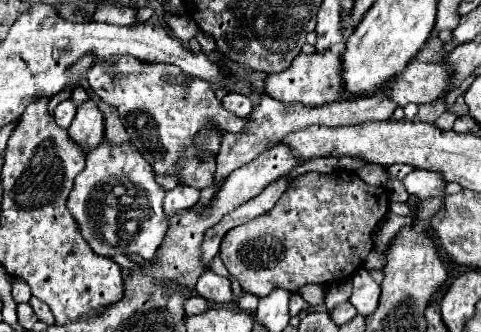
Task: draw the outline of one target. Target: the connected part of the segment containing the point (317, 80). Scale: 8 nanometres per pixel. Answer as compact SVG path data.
M332 50L314 52L314 54L298 54L290 68L268 74L264 80L264 90L270 98L280 102L300 102L304 106L324 106L328 102L338 100L356 100L356 94L344 90L342 82L342 56Z

